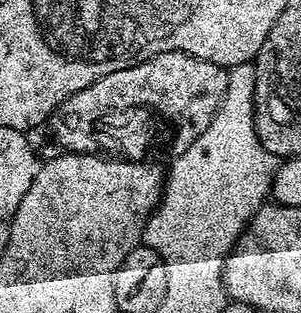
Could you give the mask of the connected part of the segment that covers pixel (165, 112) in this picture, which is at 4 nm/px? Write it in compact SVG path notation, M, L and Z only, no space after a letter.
M167 51L158 53L130 69L118 69L118 73L106 73L94 85L86 85L86 89L78 89L62 105L58 105L50 116L52 135L61 143L63 150L68 153L83 153L88 148L88 123L96 123L96 115L108 113L108 107L116 111L116 103L136 103L136 99L144 99L144 103L154 105L155 114L164 116L165 120L174 128L172 140L176 143L176 153L184 151L210 125L215 113L221 107L224 94L227 91L229 72L216 63L187 55L181 51Z

